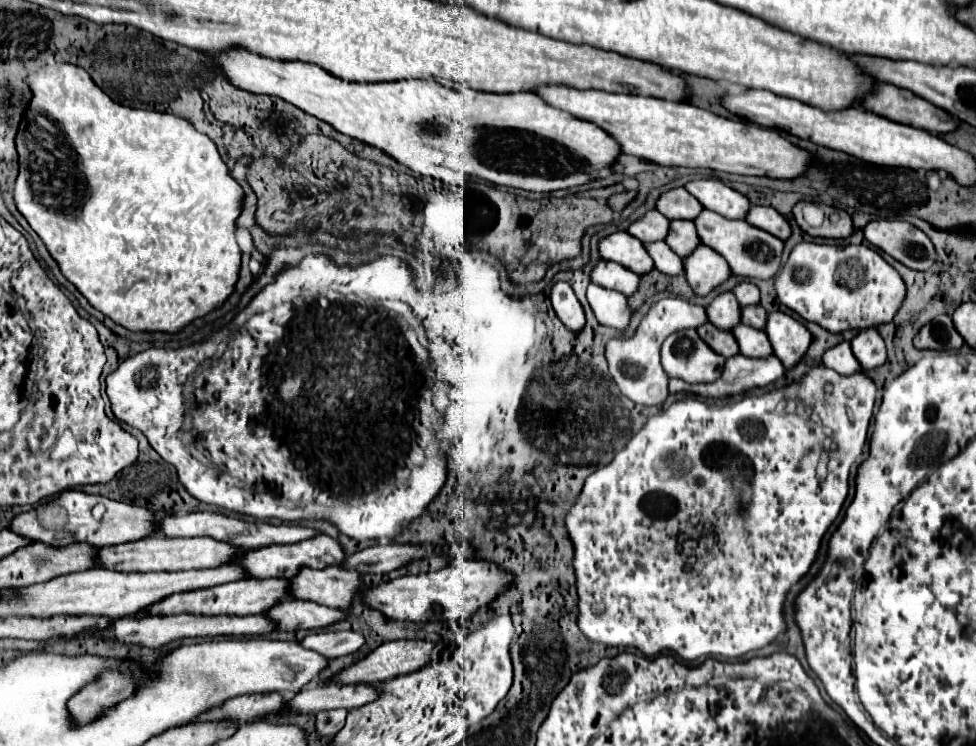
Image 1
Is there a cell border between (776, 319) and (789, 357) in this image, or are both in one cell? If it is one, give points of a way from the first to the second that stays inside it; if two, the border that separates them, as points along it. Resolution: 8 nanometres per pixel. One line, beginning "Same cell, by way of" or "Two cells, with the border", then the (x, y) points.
Same cell, by way of (779, 346)

